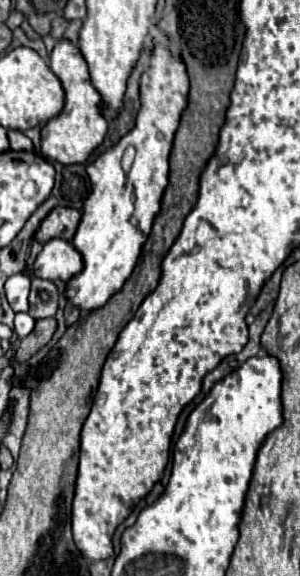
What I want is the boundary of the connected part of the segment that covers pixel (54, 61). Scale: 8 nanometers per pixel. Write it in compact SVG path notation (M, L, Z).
M63 38L55 44L49 56L49 68L61 80L65 90L65 108L59 116L51 118L45 128L41 130L41 154L47 160L57 160L61 164L77 164L85 162L89 154L103 142L107 134L107 116L103 114L103 98L91 84L89 68L81 50L71 40Z

